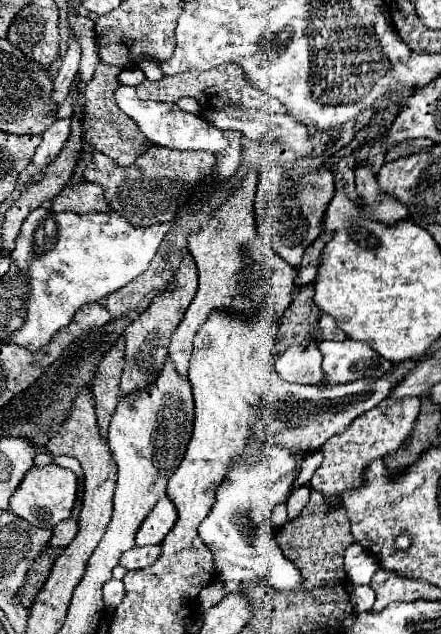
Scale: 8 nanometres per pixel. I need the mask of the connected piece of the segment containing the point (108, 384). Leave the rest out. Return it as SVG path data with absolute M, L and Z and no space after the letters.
M118 337L118 341L104 353L96 375L92 379L92 393L96 401L96 415L102 435L108 431L110 417L116 409L116 403L120 399L120 375L124 367L124 337Z

